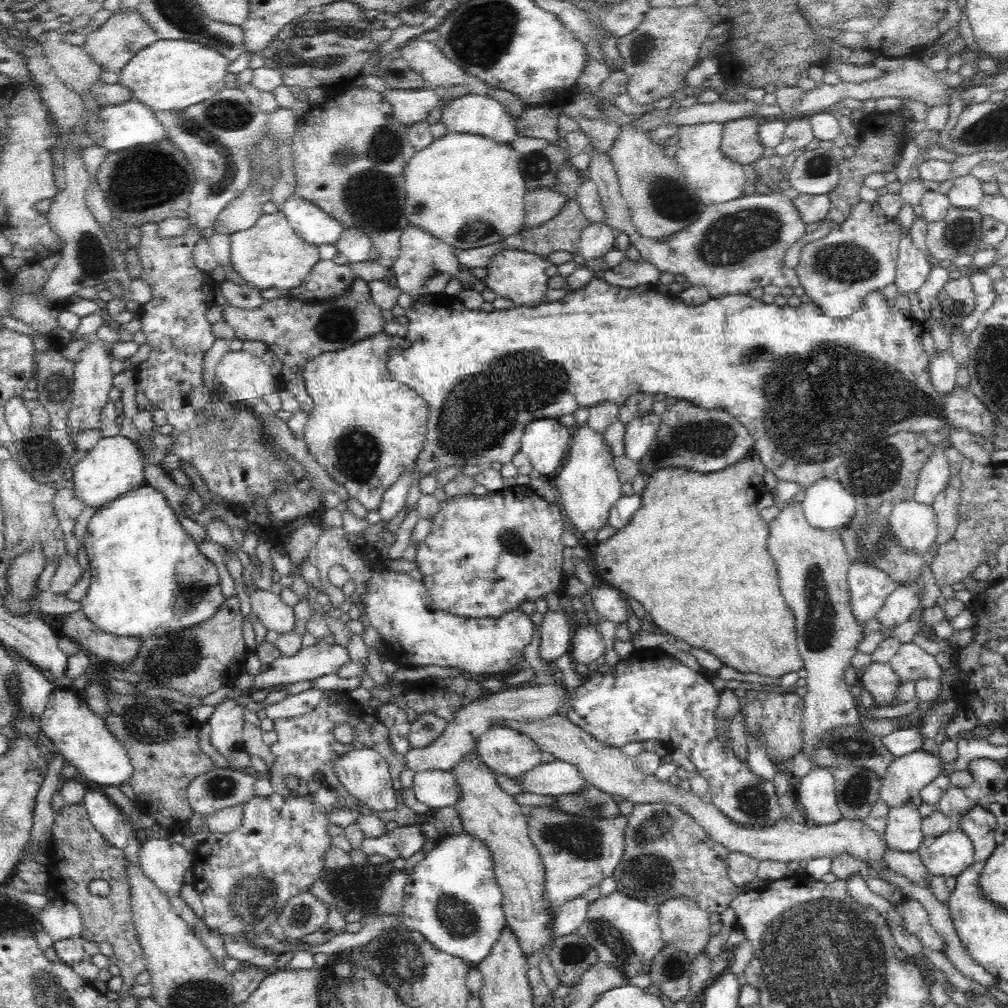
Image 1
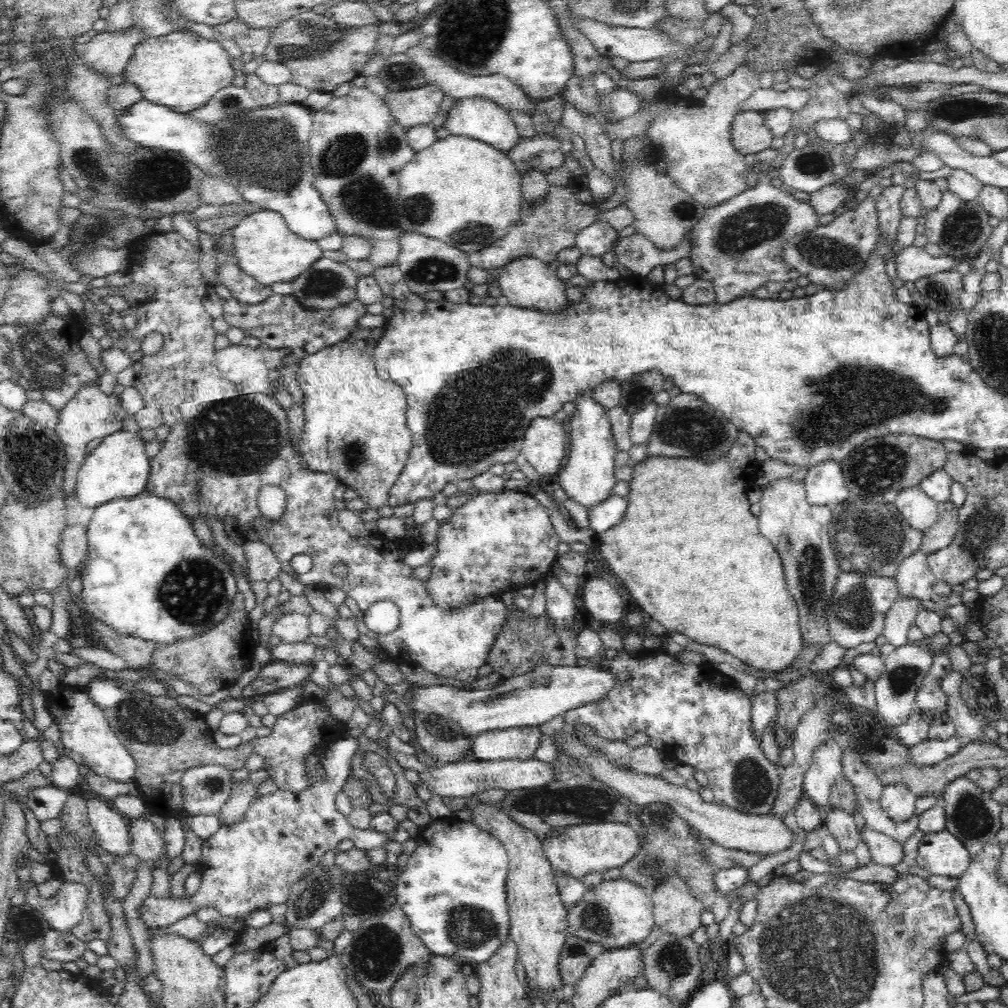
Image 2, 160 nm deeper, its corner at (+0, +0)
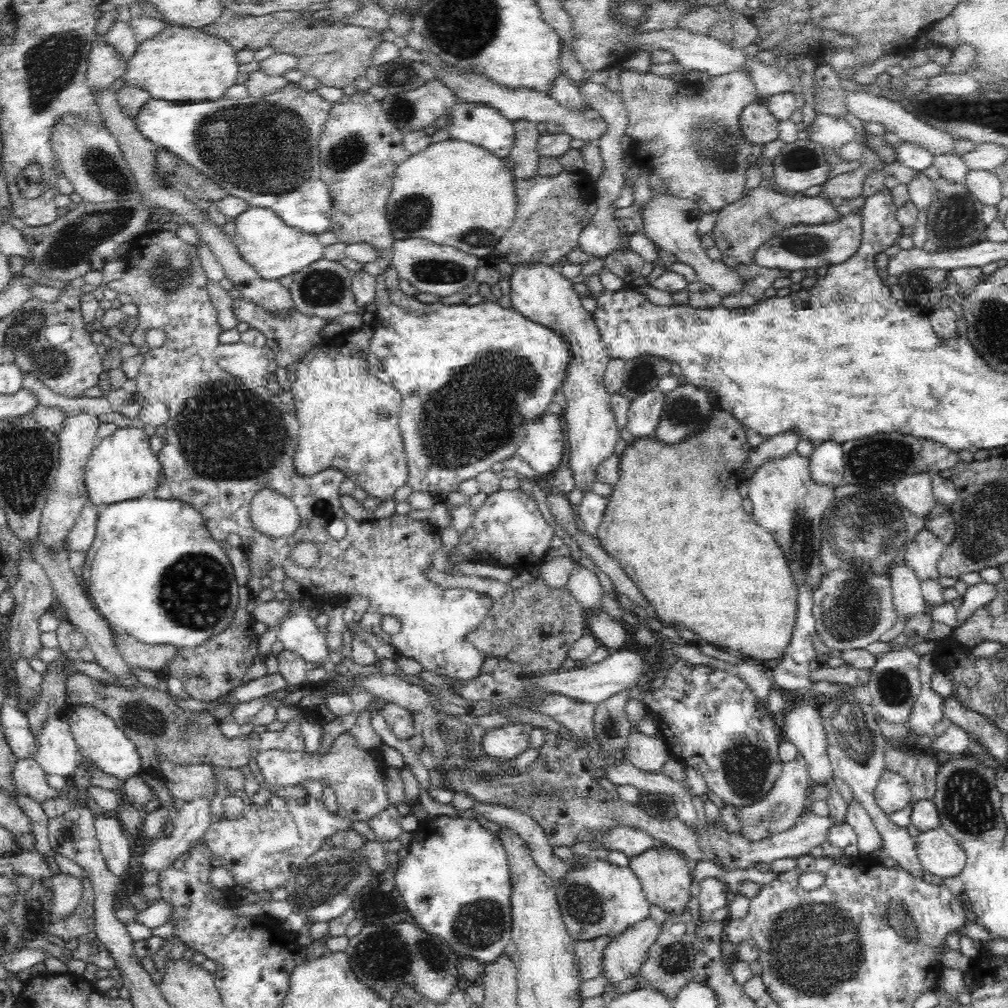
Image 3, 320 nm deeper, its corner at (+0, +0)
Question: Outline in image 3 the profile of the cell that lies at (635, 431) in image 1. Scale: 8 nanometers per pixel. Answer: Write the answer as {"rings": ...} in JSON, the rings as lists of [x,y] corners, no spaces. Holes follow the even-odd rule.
{"rings":[[[656,387],[630,401],[626,427],[636,438],[654,436],[664,410],[664,396]]]}

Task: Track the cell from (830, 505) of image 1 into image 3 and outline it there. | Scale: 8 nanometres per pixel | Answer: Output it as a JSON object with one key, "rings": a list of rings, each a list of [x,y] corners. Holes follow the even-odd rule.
{"rings":[[[829,440],[814,447],[809,459],[812,482],[834,488],[844,484],[845,462],[842,445]]]}

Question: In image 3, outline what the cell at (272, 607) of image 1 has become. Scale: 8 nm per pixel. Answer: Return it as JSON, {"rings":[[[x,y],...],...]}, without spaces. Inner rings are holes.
{"rings":[[[305,612],[284,618],[279,624],[277,636],[284,649],[299,654],[306,662],[329,662],[326,638],[319,632],[315,620]]]}

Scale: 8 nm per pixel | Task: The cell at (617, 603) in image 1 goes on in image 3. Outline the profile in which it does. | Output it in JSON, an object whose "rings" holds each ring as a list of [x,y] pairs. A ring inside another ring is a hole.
{"rings":[[[580,562],[574,564],[574,570],[572,570],[570,580],[568,580],[568,589],[584,610],[605,612],[602,606],[604,591],[598,576],[584,568]]]}

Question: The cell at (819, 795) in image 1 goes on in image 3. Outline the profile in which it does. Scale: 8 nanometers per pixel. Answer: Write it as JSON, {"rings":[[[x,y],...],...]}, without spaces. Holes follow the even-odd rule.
{"rings":[[[796,700],[790,713],[778,716],[781,734],[785,736],[807,762],[807,771],[812,786],[824,786],[834,778],[827,753],[825,732],[817,706],[812,702]]]}

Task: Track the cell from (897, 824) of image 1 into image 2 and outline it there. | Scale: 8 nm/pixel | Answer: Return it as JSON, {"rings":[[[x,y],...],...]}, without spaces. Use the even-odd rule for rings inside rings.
{"rings":[[[894,783],[884,786],[880,802],[892,822],[906,822],[915,814],[917,796],[908,788],[907,784]]]}

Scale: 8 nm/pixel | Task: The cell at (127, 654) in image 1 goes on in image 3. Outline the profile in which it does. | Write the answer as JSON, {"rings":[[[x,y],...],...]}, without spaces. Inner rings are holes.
{"rings":[[[125,633],[115,634],[115,645],[122,658],[132,668],[144,668],[165,675],[165,667],[176,656],[178,647],[140,643]]]}

